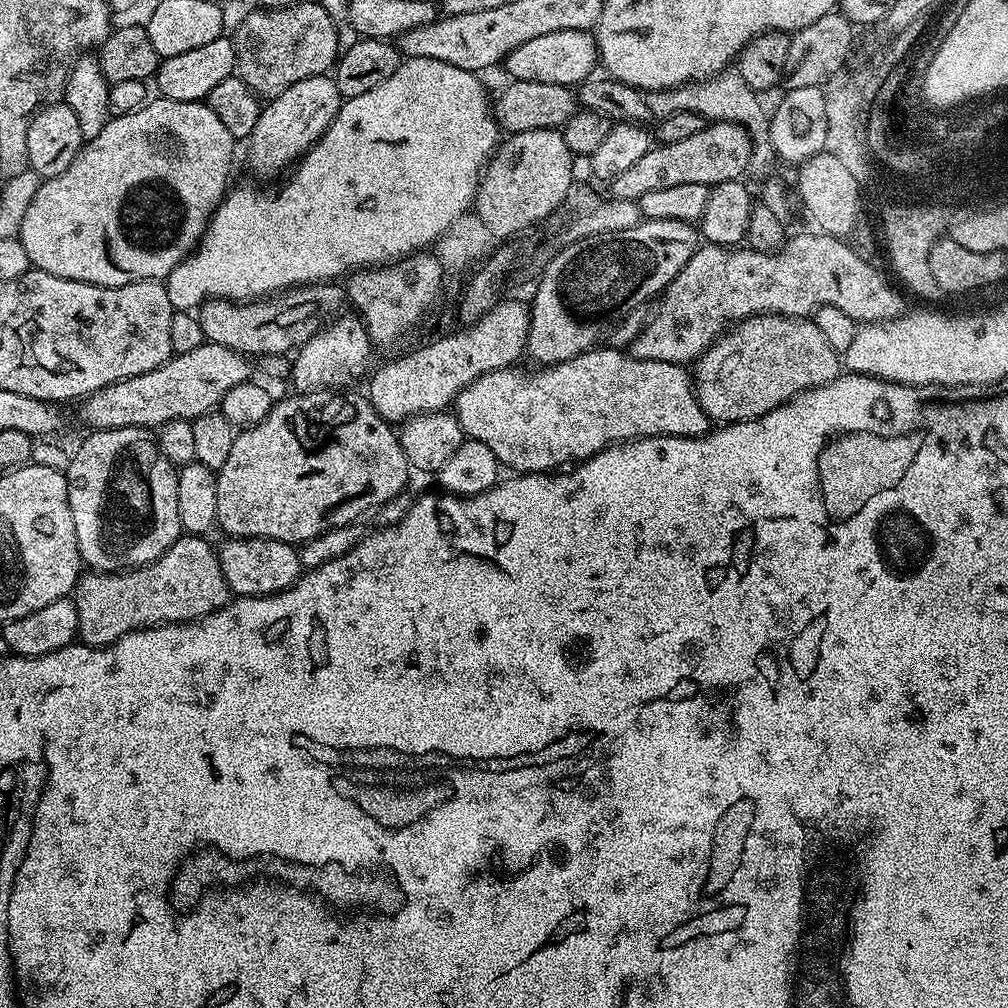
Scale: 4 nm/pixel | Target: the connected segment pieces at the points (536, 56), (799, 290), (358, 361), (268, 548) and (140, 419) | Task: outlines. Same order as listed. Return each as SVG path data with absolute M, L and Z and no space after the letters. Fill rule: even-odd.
M554 30L554 34L542 34L510 50L506 66L512 80L526 82L550 82L551 84L566 84L575 86L583 80L589 79L592 72L598 68L598 53L596 37L591 31L582 30Z
M807 230L808 232L800 232L796 237L785 239L784 245L775 252L759 252L756 248L747 246L725 246L722 244L705 243L703 246L697 247L696 253L686 262L686 266L682 266L682 270L678 270L678 274L670 281L667 288L664 289L659 297L656 312L654 311L648 317L648 324L642 330L642 334L638 334L638 338L634 338L634 342L630 346L631 355L637 356L639 360L658 360L660 362L670 362L671 364L679 364L681 366L691 365L695 360L705 352L706 349L715 342L717 336L721 335L733 322L739 322L750 318L751 316L799 316L808 318L815 313L817 308L822 306L838 306L838 310L846 310L846 314L850 314L850 318L854 318L860 324L878 324L882 320L893 320L905 311L904 296L897 296L894 290L890 290L886 284L881 283L880 268L875 263L866 261L860 257L861 253L849 247L841 247L840 244L834 243L832 236L825 236L823 232L815 230Z
M348 315L335 317L327 327L315 332L305 344L300 345L294 356L296 361L293 359L290 364L290 381L297 393L340 390L369 371L368 359L374 353L374 345L359 315Z
M257 536L243 537L242 542L237 542L232 538L225 539L223 542L225 544L219 545L218 548L222 574L228 582L229 593L236 596L266 596L273 592L284 592L302 575L299 551L291 544L277 540L268 541L266 538L258 538Z
M202 343L189 353L173 355L162 366L150 370L146 374L138 374L134 378L126 378L122 382L114 382L102 390L92 392L89 396L79 401L80 416L92 430L102 428L147 428L159 430L162 425L171 420L192 421L196 416L201 416L213 411L219 405L220 399L226 394L226 390L234 390L234 386L249 383L248 376L249 357L241 352L230 350L226 346Z

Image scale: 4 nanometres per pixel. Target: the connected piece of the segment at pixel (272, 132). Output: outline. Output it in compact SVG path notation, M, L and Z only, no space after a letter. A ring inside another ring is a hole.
M328 74L302 78L302 82L294 82L290 90L282 90L282 94L271 97L261 107L258 122L254 122L254 130L246 141L249 166L260 176L276 176L283 168L291 169L320 141L322 134L326 134L341 103L336 81Z

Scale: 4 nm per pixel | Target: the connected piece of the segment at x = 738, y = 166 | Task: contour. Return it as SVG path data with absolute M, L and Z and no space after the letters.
M728 121L705 123L698 134L691 138L669 144L649 147L638 162L634 162L623 174L618 174L610 182L611 199L639 201L649 190L663 190L669 186L679 186L685 182L702 182L709 186L739 180L748 171L752 156L752 142L748 129Z

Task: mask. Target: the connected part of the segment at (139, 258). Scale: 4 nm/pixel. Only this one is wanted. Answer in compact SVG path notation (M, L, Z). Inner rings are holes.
M152 98L130 114L111 117L106 126L102 126L98 138L87 141L74 158L74 162L70 162L70 166L66 166L62 174L49 176L41 183L38 194L34 194L34 202L30 202L30 207L26 209L26 218L22 218L18 238L26 248L26 254L30 254L32 268L46 274L54 274L58 278L70 278L74 282L86 282L107 288L126 286L136 280L163 281L174 270L174 266L185 260L204 237L204 231L208 229L208 219L230 187L228 175L232 172L232 155L235 154L236 148L237 141L233 140L230 130L226 130L226 125L218 119L218 114L210 110L208 103L198 100L178 102Z

